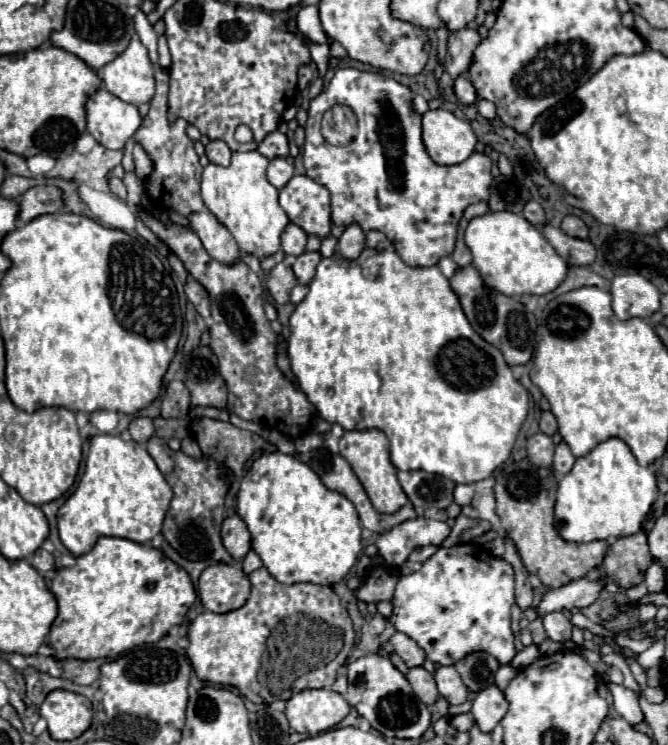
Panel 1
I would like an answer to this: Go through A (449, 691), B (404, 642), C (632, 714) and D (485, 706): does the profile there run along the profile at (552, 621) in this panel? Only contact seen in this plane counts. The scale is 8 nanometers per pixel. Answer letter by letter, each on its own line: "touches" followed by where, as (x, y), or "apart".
A: apart
B: apart
C: apart
D: apart

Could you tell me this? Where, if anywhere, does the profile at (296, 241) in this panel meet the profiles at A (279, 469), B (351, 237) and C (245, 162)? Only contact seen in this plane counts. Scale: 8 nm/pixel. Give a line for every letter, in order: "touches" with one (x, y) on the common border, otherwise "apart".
A: apart
B: apart
C: touches (281, 235)

